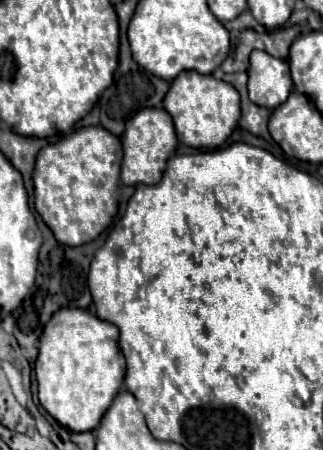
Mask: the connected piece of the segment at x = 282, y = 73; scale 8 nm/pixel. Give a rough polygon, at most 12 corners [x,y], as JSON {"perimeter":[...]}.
{"perimeter":[[254,50],[250,100],[272,110],[288,98],[288,62]]}

